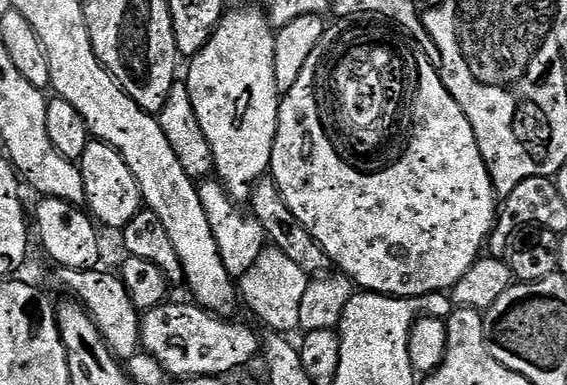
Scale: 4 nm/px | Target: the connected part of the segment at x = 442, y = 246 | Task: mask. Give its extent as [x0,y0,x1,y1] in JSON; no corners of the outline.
[269,61,499,297]

